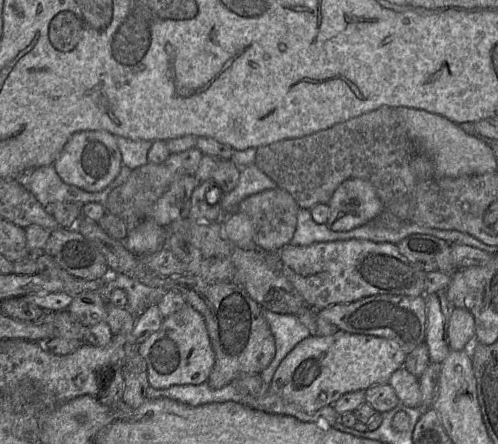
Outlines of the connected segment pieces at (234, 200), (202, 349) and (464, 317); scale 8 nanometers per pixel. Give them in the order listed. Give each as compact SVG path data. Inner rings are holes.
M255 164L242 168L237 186L223 195L223 216L237 211L238 205L245 198L276 187L277 184Z
M189 303L164 318L160 328L145 341L137 344L136 349L146 361L148 381L155 389L206 383L215 364L215 353L205 319Z
M453 308L447 331L447 342L451 351L469 349L475 340L475 320L467 309Z

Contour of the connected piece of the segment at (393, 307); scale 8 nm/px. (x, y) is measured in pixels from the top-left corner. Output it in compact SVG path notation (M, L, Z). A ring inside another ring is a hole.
M378 294L352 303L335 304L318 310L324 320L352 334L381 337L396 342L407 354L423 343L426 335L426 299L423 295Z

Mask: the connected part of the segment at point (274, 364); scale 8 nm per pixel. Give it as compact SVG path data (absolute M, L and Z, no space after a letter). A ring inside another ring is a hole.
M262 308L262 314L274 336L276 353L270 364L260 372L260 376L266 383L271 383L282 360L299 342L311 335L294 314L276 313L266 308Z

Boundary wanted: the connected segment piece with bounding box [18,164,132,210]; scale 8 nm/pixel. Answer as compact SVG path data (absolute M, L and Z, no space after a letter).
M53 164L41 166L18 176L39 203L50 210L50 205L60 201L85 204L97 202L106 205L110 192L123 184L130 176L132 169L121 165L121 170L115 179L99 192L87 192L76 186L66 184L57 174Z

